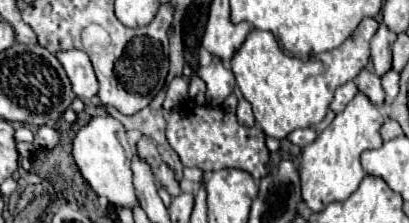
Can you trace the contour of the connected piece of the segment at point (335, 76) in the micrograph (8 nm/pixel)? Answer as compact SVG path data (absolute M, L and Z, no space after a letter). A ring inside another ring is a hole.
M365 18L357 30L331 52L323 52L309 60L299 60L287 56L277 44L271 32L251 30L243 46L235 52L231 60L231 70L235 74L237 86L247 102L253 106L253 114L263 132L275 140L285 140L289 132L297 128L309 128L319 124L333 100L335 88L355 80L359 70L369 62L369 42L375 36L379 22L375 18ZM305 64L311 64L305 68Z

